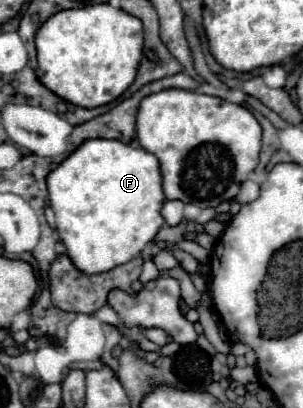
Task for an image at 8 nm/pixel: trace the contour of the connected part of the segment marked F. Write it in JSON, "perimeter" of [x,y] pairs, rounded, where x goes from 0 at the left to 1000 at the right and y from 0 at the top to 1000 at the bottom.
{"perimeter":[[[287,343],[155,431],[162,495],[221,627],[281,672],[373,662],[446,632],[545,549],[525,525],[545,480],[518,387],[380,343]]]}

